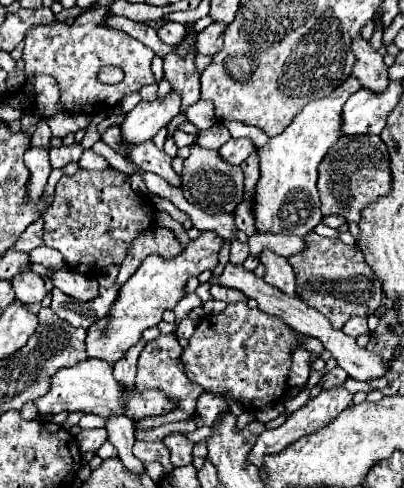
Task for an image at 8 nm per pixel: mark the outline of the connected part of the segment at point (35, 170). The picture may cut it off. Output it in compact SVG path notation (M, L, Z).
M30 148L26 154L24 154L24 162L30 170L30 182L28 182L28 198L30 200L38 200L44 192L44 186L46 186L46 180L52 172L52 166L50 166L50 160L48 160L48 150L44 148Z

